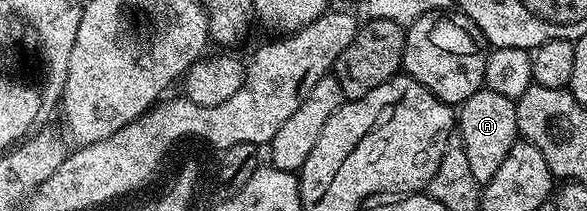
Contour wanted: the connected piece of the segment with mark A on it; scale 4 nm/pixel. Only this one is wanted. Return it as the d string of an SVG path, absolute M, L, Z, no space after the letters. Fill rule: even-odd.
M482 87L459 106L455 117L455 125L463 139L463 147L467 151L467 160L471 167L471 175L481 186L491 180L495 171L507 159L507 151L519 140L517 131L517 107L514 98L499 95L499 91L491 91Z

